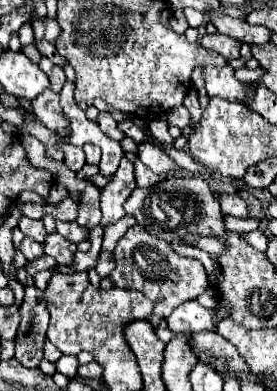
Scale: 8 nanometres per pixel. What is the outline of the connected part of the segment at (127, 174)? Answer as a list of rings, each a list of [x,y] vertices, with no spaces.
[[[122,157],[120,167],[116,169],[116,173],[112,175],[110,183],[102,189],[102,197],[100,197],[100,207],[102,207],[102,225],[110,225],[114,221],[118,221],[120,217],[124,217],[124,209],[122,203],[130,197],[130,193],[136,189],[136,181],[134,181],[134,165],[132,161],[128,161],[126,157]]]

